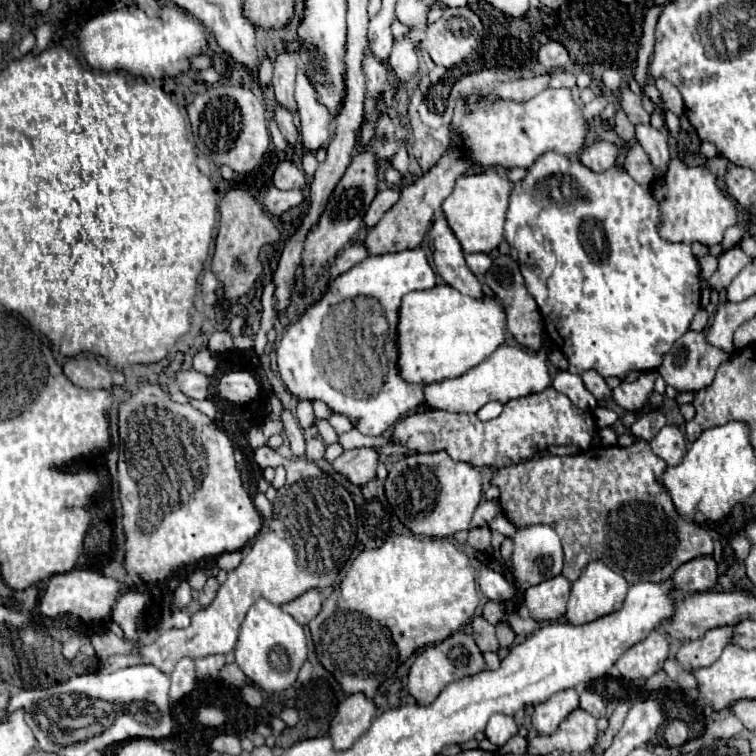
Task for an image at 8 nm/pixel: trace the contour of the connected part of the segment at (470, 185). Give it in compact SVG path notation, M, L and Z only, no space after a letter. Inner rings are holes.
M484 170L480 174L464 174L456 180L452 194L444 200L442 210L452 228L454 236L460 240L464 254L484 252L490 254L504 240L504 218L508 210L510 180L500 176L496 170Z

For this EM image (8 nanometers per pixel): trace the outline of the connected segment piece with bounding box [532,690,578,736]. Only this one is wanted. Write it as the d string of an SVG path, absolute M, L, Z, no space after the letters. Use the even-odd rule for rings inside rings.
M562 690L550 696L548 702L534 706L532 714L532 726L540 734L552 734L556 732L558 724L572 712L572 708L578 706L578 694L574 690Z

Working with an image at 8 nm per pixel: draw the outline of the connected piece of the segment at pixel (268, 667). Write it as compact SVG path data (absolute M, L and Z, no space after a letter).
M264 598L256 600L242 622L238 642L234 648L236 664L240 666L240 670L248 678L252 678L258 688L266 692L282 692L294 686L296 674L300 666L306 662L306 654L308 650L302 626L280 606Z

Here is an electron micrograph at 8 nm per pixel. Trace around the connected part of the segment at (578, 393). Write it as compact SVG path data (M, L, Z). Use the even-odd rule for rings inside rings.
M558 372L558 376L554 378L552 386L566 394L578 408L584 408L584 410L594 410L598 406L596 398L586 390L582 378L578 374L570 374L570 372Z

